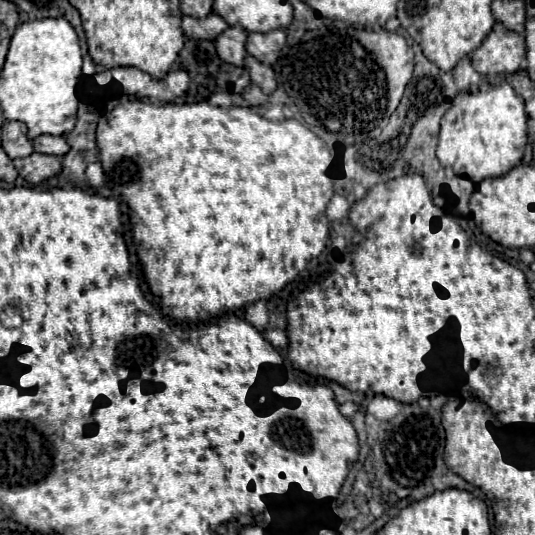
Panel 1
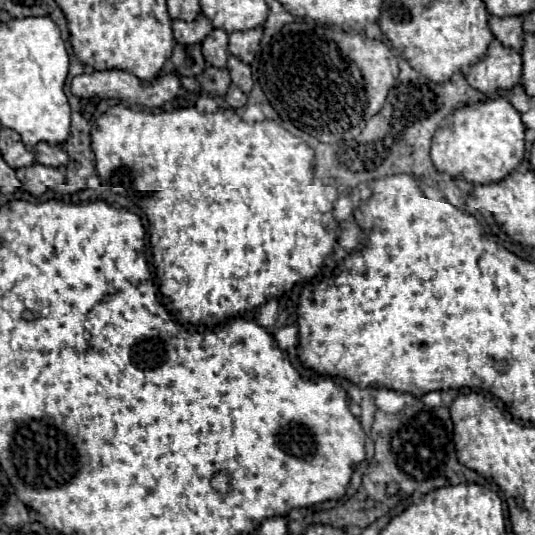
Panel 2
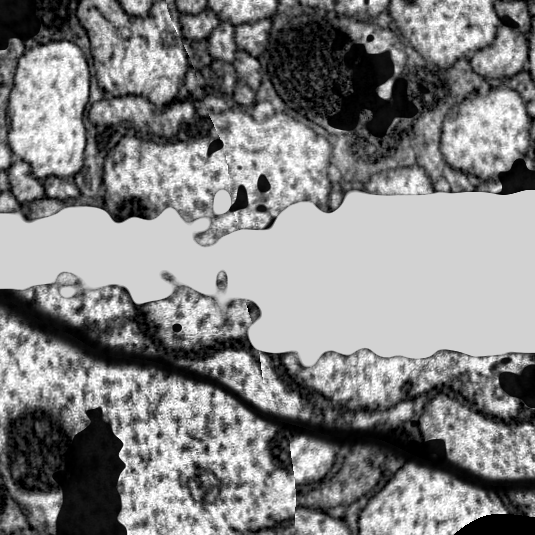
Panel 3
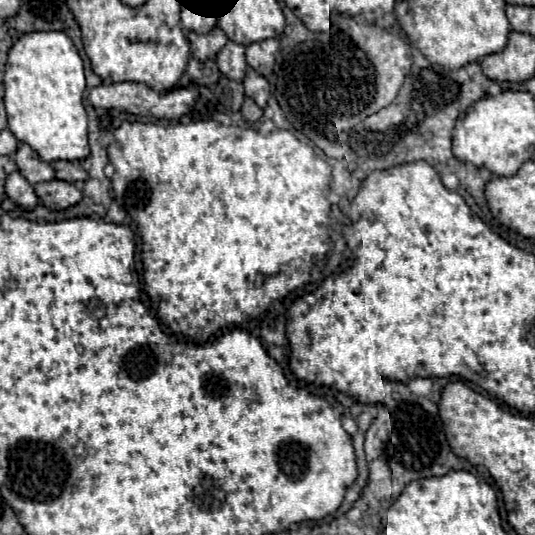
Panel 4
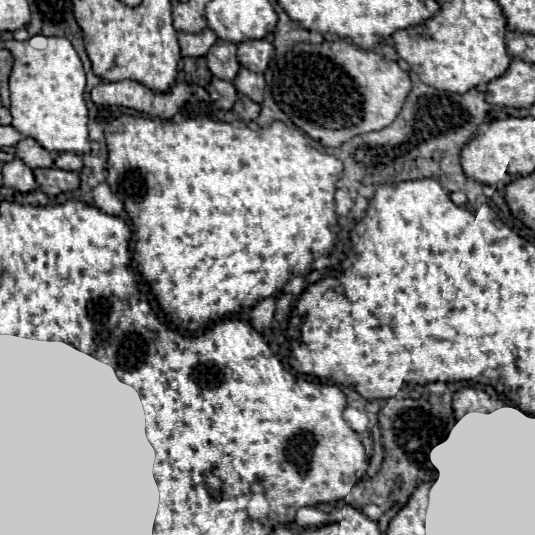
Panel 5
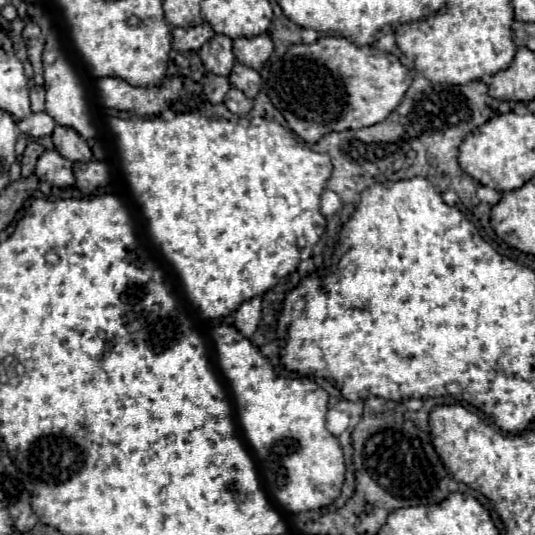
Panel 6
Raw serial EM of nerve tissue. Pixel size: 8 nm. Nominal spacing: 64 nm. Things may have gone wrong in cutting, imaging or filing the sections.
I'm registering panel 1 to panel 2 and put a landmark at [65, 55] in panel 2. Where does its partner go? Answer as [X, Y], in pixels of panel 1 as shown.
[82, 55]

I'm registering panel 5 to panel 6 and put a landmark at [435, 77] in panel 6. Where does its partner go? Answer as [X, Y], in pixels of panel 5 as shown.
[436, 84]

